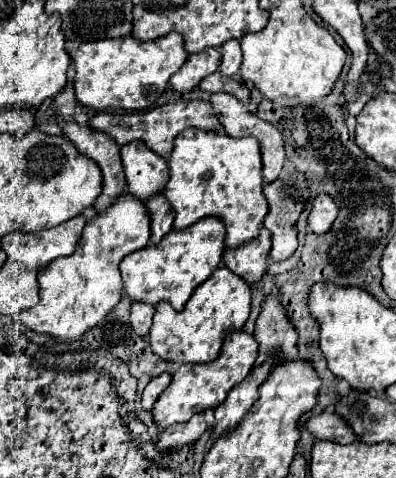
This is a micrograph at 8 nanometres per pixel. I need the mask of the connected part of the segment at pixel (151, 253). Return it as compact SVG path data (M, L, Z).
M162 194L146 200L144 204L148 206L152 220L152 244L148 244L140 252L132 252L120 262L124 288L132 302L146 302L154 306L166 300L176 312L180 312L192 292L218 268L224 252L224 224L216 218L202 218L202 222L192 224L192 228L188 226L184 230L172 230L174 210Z

